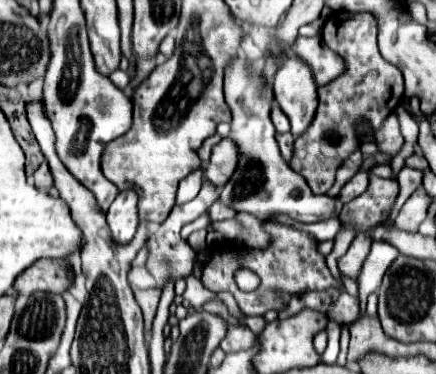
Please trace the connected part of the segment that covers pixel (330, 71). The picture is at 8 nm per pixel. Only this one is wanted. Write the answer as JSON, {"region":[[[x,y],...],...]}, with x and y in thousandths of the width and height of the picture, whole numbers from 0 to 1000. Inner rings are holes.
{"region":[[[732,94],[720,99],[686,96],[677,123],[667,134],[658,134],[654,150],[667,150],[667,144],[681,144],[713,176],[722,219],[732,230],[755,225],[755,214],[768,214],[782,193],[791,193],[791,171],[782,160],[782,150],[773,150]]]}

